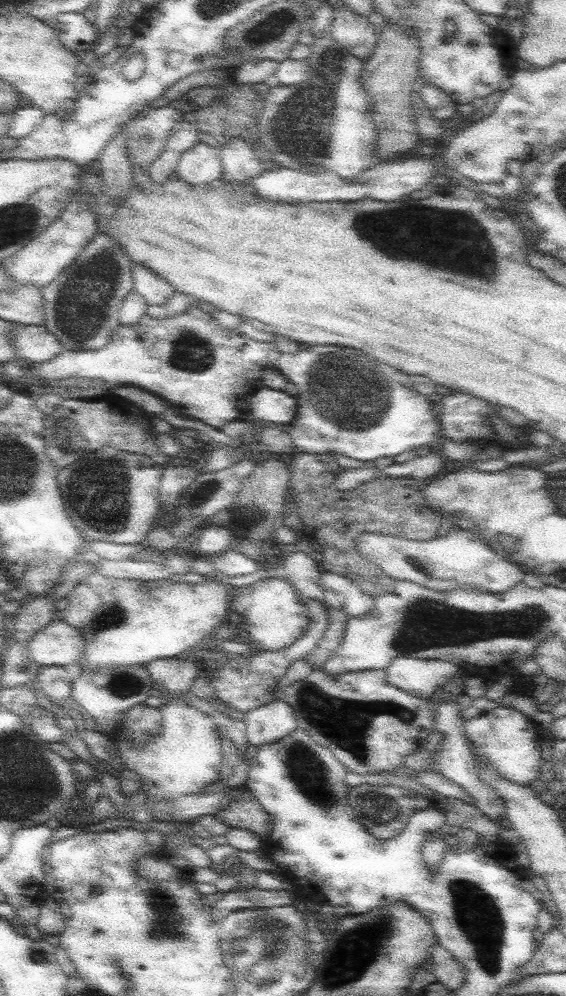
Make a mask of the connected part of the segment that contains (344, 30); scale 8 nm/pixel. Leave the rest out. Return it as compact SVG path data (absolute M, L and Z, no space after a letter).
M347 4L336 7L334 12L334 22L330 29L334 43L364 63L368 62L378 39L378 33L368 21L368 16L358 16Z

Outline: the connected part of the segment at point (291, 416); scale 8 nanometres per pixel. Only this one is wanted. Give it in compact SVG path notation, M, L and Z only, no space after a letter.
M261 386L250 398L249 408L251 418L290 426L296 418L297 398L285 390Z

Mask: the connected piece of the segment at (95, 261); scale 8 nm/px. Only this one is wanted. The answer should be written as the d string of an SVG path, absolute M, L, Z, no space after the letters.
M98 234L76 260L60 272L50 284L42 289L44 323L46 330L56 337L66 350L96 350L112 340L112 335L121 326L119 312L126 295L133 289L132 260L124 248L110 238L110 234Z

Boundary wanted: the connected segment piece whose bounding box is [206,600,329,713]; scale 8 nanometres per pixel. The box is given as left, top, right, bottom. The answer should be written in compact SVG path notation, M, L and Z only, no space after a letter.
M316 600L306 602L308 607L308 616L311 620L309 629L298 639L292 646L279 651L254 652L248 657L230 656L227 663L220 668L206 670L210 676L208 681L210 686L216 690L216 695L222 702L231 704L236 710L243 713L258 708L259 706L274 702L276 694L273 688L278 684L279 680L284 678L290 665L297 660L305 659L306 654L310 654L319 644L319 640L324 636L329 625L329 614L327 610Z

